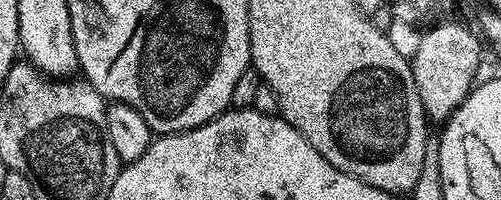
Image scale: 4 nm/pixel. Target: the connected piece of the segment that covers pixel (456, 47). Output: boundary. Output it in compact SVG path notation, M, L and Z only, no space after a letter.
M439 21L428 26L420 34L416 55L409 59L413 81L421 97L423 114L436 125L448 122L452 113L463 104L472 87L476 86L475 74L479 71L483 51L485 55L484 44L474 30L471 32L463 23L447 22L451 21Z

